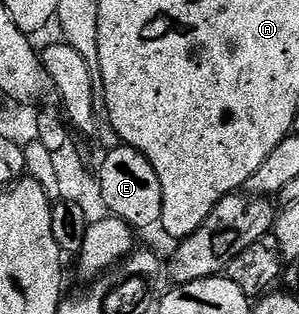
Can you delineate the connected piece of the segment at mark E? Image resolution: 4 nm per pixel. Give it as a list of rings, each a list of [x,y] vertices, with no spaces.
[[[119,144],[115,150],[105,151],[106,159],[96,170],[100,192],[104,196],[109,213],[127,222],[135,231],[141,232],[149,226],[157,227],[162,221],[164,196],[160,192],[160,179],[157,178],[152,164],[136,148]]]

